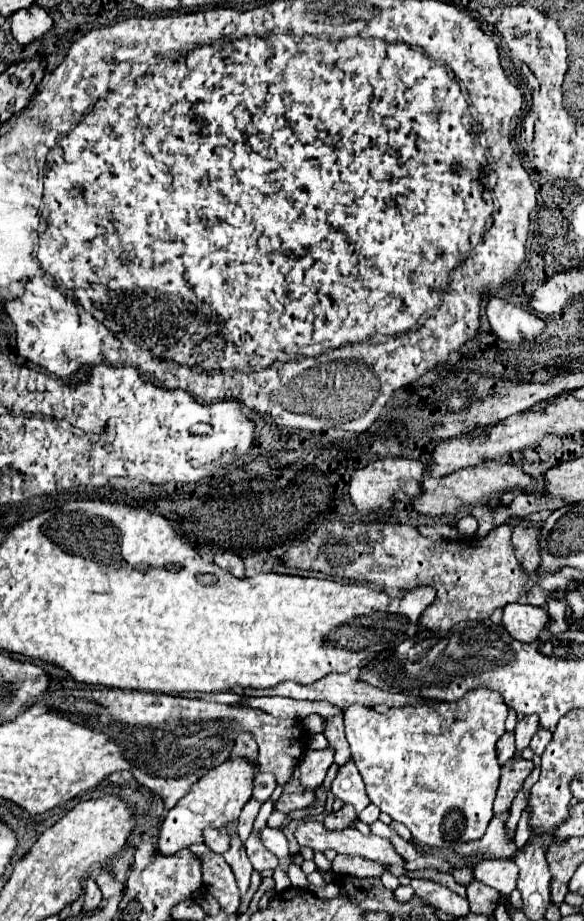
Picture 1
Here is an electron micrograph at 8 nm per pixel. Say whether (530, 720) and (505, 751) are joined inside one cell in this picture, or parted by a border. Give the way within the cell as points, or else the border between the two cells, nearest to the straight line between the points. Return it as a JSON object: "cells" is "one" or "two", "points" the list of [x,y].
{"cells":"two","points":[[514,732],[514,740],[516,745],[515,756]]}

